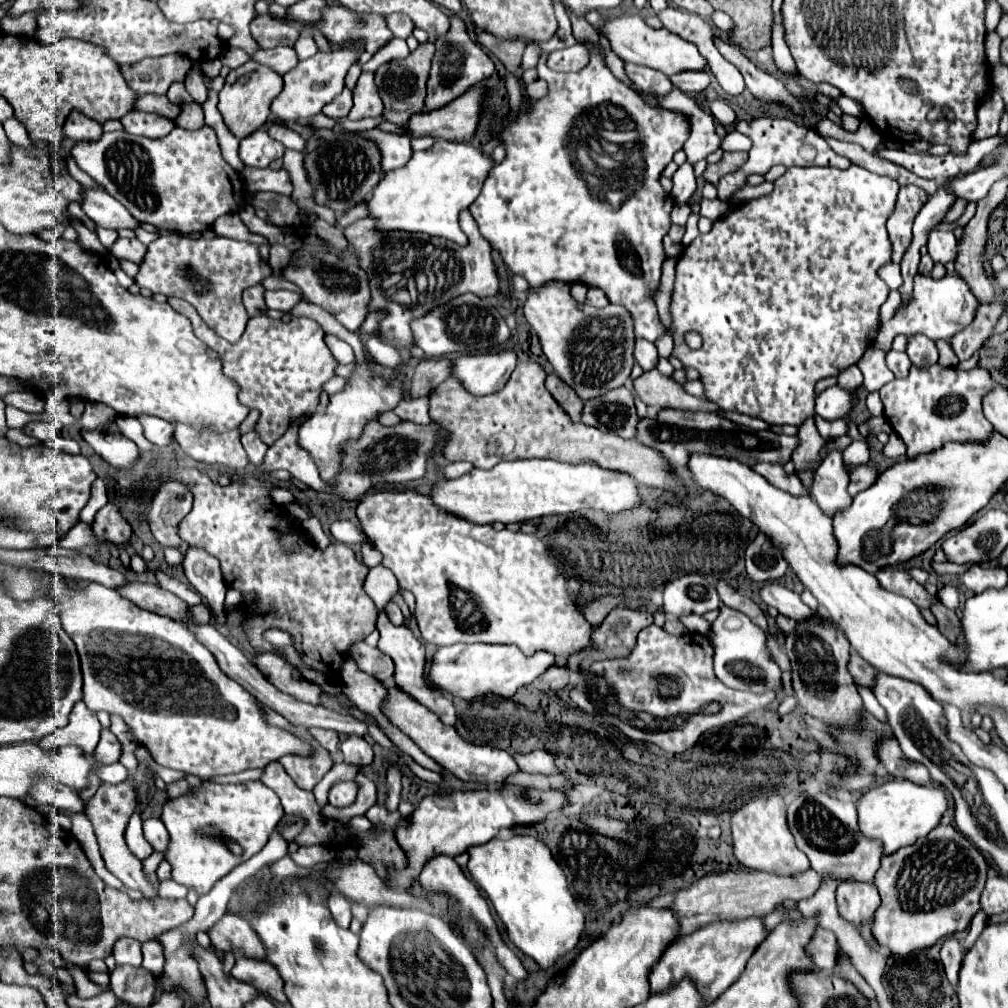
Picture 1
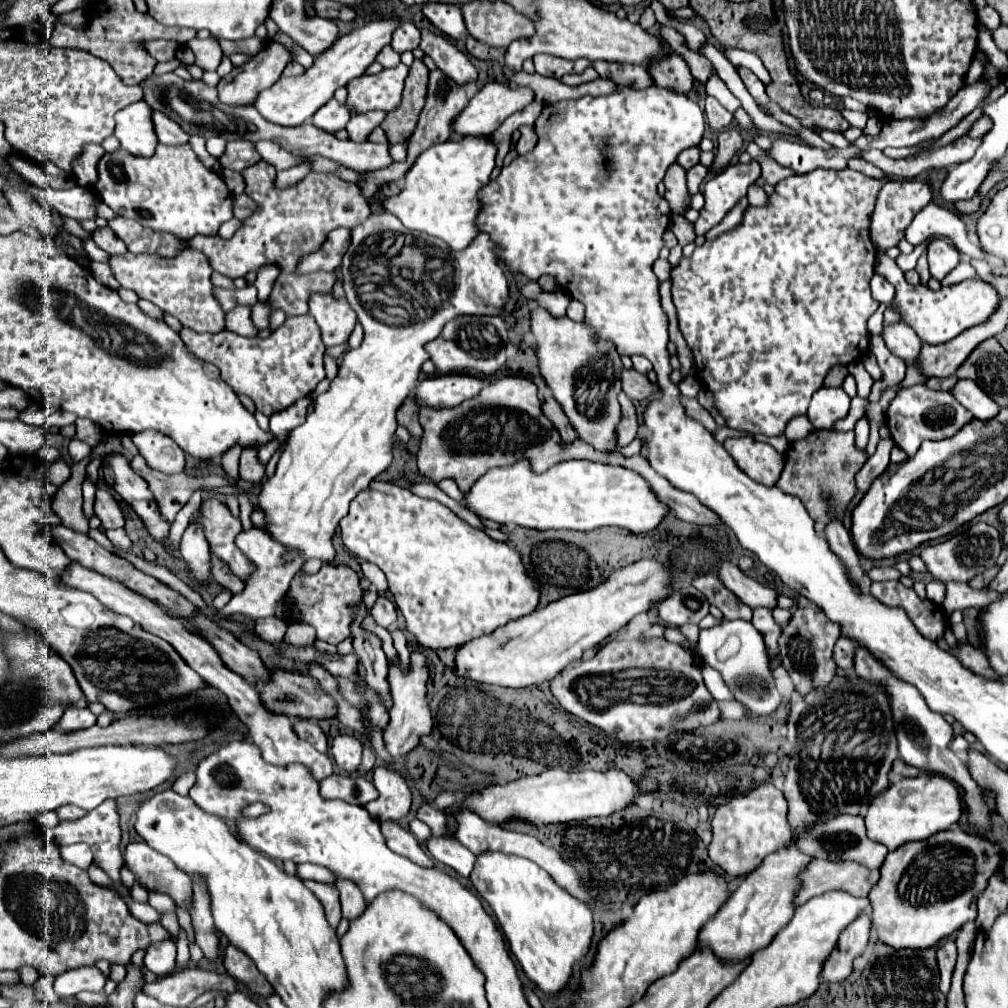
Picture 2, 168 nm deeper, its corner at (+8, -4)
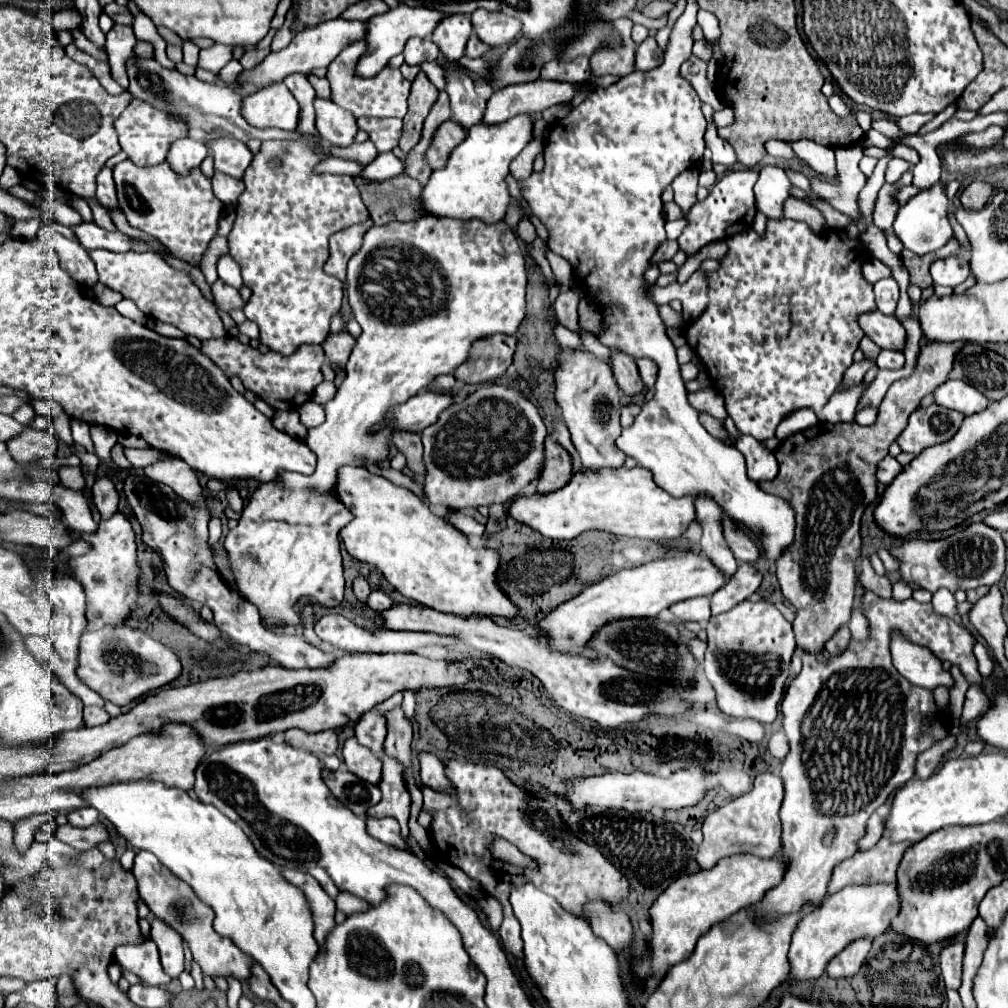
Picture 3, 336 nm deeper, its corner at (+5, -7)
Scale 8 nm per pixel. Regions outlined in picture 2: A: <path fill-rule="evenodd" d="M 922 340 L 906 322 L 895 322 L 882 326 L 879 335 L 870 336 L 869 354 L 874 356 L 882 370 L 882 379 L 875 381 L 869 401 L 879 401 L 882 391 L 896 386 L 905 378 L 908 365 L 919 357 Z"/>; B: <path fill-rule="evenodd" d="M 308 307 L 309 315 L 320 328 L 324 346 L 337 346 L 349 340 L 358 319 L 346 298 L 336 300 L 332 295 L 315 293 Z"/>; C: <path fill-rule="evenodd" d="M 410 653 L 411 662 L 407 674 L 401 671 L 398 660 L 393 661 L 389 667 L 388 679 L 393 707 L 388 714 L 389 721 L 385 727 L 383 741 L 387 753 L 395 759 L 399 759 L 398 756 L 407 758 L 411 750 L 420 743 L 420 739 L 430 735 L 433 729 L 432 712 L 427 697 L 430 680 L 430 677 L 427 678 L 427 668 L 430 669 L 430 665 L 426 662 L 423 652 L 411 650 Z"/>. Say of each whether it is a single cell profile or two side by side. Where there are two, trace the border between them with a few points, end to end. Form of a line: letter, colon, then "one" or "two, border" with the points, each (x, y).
A: two, border (880, 334), (885, 346), (908, 364)
B: one
C: one

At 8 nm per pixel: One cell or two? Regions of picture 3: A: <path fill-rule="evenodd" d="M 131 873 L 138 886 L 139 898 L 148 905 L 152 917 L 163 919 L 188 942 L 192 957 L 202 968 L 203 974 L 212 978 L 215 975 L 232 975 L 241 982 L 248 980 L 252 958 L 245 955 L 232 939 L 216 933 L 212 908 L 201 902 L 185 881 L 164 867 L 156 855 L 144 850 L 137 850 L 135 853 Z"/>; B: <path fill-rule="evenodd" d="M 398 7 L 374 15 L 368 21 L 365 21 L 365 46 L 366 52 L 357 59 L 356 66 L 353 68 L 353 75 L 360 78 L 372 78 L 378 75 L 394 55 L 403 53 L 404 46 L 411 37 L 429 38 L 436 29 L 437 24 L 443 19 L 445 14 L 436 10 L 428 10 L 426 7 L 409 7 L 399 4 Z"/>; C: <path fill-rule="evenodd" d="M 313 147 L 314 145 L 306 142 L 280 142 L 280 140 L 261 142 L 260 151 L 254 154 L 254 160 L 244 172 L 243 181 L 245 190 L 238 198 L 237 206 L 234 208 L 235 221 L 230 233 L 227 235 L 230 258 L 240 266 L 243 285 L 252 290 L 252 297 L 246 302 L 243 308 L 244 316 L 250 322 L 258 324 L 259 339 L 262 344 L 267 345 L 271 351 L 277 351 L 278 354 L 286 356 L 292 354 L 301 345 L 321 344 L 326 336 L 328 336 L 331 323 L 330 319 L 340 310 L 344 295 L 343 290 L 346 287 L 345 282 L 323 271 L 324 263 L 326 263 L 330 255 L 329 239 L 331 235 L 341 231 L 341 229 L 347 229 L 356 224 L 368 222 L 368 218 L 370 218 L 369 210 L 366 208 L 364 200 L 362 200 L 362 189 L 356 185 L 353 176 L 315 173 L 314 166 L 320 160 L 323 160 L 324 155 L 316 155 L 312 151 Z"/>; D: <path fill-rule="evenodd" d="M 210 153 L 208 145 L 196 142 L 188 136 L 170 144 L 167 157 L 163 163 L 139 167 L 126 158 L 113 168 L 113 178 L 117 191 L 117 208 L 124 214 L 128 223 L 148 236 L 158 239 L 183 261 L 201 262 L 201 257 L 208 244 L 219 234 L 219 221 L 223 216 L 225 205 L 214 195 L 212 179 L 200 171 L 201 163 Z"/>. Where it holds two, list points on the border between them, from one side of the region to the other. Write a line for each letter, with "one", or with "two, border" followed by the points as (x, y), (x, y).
A: one
B: one
C: one
D: two, border (165, 159), (180, 173), (186, 173), (192, 167), (198, 166)

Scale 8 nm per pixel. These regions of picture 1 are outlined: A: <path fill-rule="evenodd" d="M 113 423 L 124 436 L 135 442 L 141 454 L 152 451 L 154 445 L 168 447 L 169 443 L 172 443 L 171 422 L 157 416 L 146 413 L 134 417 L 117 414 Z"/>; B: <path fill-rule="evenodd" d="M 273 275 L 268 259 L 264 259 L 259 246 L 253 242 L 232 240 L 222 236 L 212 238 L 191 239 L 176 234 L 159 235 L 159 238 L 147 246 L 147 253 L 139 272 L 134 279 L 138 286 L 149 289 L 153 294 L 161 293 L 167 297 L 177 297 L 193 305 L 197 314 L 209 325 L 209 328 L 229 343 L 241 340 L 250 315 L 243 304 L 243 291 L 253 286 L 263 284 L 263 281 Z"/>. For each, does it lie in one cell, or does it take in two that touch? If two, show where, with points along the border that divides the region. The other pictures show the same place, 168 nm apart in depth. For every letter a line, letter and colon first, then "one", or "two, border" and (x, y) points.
A: two, border (136, 416), (142, 428), (142, 433), (153, 445)
B: one

